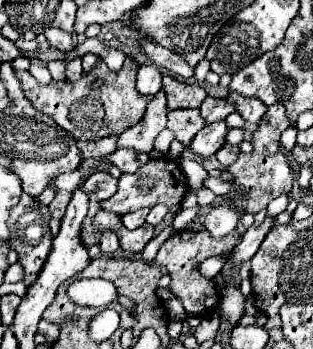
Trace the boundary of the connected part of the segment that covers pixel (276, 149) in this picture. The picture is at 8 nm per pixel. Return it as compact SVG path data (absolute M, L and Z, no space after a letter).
M272 105L268 107L268 111L264 113L264 119L258 125L260 129L254 133L252 145L254 151L252 153L240 153L236 163L230 165L226 171L230 175L234 175L234 179L230 181L234 187L244 187L248 199L244 199L242 195L238 197L224 197L232 207L238 207L238 211L242 213L258 213L262 209L266 209L266 205L280 197L280 195L288 195L292 189L292 173L288 173L288 157L280 151L280 133L290 127L290 121L286 117L286 111L282 105Z

